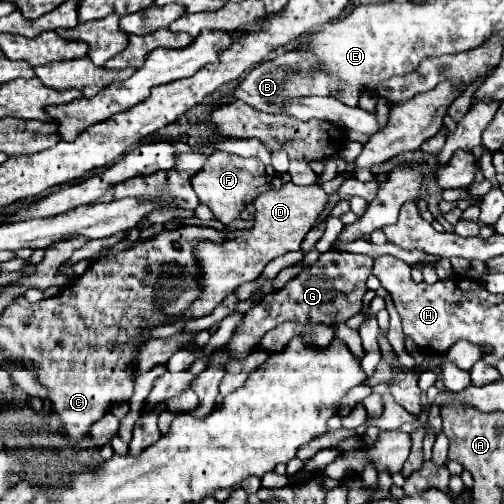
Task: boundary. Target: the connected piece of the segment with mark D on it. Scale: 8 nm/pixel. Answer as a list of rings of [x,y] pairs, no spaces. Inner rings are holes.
[[[292,181],[284,183],[280,191],[266,191],[254,199],[256,217],[252,229],[242,229],[226,235],[222,245],[204,241],[196,247],[196,257],[202,269],[200,285],[202,295],[184,311],[182,317],[204,317],[212,313],[230,293],[234,293],[242,283],[258,279],[266,263],[288,251],[298,251],[308,229],[318,221],[318,215],[328,203],[328,193],[320,185],[300,187]]]

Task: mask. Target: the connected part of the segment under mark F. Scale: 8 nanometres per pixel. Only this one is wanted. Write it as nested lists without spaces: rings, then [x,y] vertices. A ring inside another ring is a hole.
[[[216,151],[208,157],[202,171],[192,177],[192,187],[194,187],[200,203],[208,205],[220,223],[228,225],[230,221],[242,217],[242,213],[246,209],[246,193],[250,189],[264,187],[266,181],[268,181],[268,173],[266,173],[266,167],[262,161],[244,159],[244,157],[238,157],[232,153]]]

